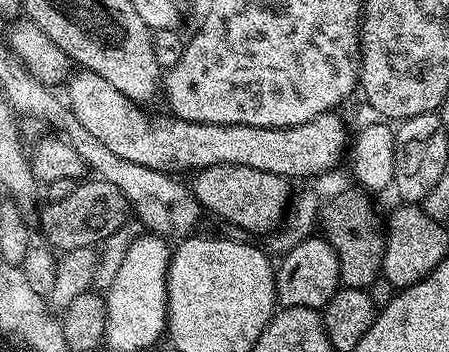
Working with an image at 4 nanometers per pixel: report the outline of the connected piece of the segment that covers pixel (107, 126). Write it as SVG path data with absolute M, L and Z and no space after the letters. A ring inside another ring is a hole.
M88 71L70 76L67 82L67 104L83 127L119 156L120 159L165 174L180 174L180 169L196 171L212 165L242 165L255 171L288 177L317 177L342 164L347 153L345 121L340 112L319 115L317 120L286 129L264 129L246 125L204 125L161 117L152 121L140 104L128 101L107 79Z

